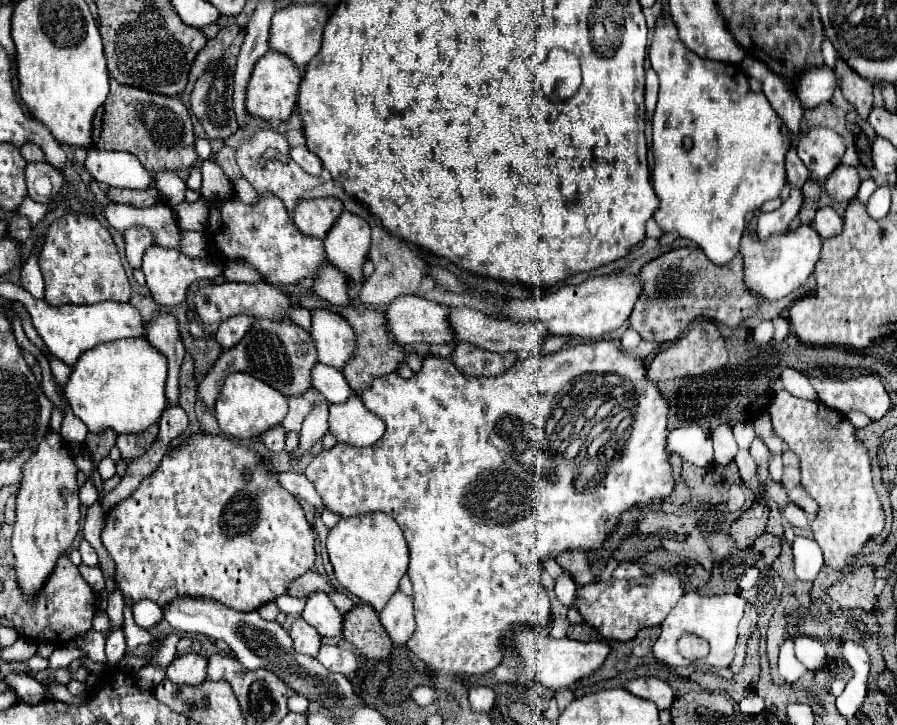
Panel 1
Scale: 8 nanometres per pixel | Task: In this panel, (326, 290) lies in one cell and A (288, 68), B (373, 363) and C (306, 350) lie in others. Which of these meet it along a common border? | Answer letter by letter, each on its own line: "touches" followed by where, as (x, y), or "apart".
A: apart
B: touches (330, 302)
C: apart

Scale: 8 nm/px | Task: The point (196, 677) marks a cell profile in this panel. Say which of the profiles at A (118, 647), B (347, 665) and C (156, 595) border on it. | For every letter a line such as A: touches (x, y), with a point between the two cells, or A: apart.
A: apart
B: apart
C: apart

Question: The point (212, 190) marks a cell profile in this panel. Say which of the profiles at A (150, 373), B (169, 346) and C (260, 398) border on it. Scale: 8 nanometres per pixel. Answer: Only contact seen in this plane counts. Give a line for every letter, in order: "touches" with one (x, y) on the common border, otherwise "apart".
A: apart
B: apart
C: apart

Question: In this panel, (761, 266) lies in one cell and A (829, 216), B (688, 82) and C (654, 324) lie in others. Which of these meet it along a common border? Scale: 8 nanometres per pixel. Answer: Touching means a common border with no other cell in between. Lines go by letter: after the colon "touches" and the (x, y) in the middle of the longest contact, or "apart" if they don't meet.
A: touches (816, 232)
B: touches (739, 245)
C: touches (743, 281)

